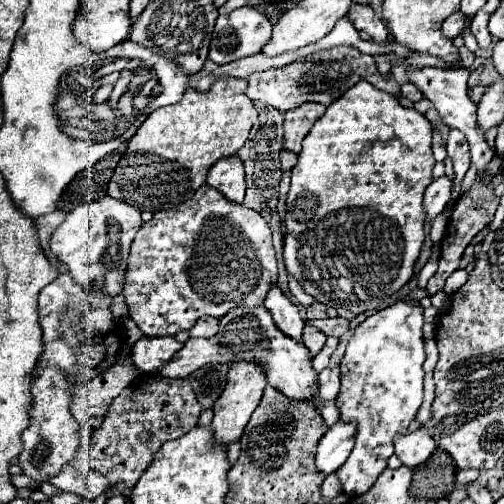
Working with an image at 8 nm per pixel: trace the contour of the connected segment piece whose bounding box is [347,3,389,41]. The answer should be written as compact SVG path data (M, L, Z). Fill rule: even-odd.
M353 3L353 5L349 7L347 19L355 25L355 29L367 31L367 33L373 37L373 41L387 41L387 39L389 39L387 27L383 25L383 21L377 17L377 13L375 13L371 7Z

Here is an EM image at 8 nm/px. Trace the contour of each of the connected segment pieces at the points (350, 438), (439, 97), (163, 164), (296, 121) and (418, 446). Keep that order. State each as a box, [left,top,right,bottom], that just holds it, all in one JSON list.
[[317,421,355,473],[409,67,497,171],[107,77,257,213],[283,103,325,153],[395,429,437,469]]

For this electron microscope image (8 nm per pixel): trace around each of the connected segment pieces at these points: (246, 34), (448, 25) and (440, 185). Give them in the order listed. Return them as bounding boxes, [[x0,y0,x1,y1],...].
[[209,7,271,63],[441,13,465,39],[425,175,453,221]]

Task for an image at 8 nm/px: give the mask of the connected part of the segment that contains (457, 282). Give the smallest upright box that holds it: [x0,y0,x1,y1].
[445,269,467,295]

